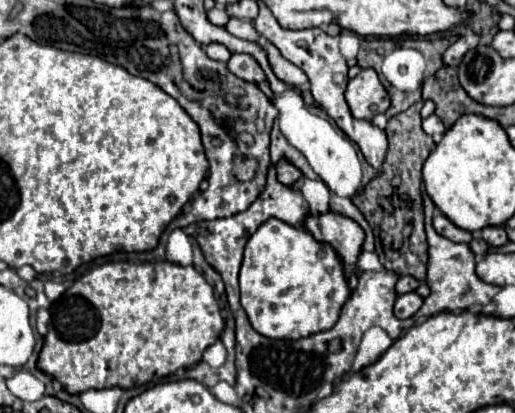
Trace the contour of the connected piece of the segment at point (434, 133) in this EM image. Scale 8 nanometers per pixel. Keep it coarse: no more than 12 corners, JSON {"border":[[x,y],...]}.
{"border":[[436,114],[422,122],[424,132],[440,140],[446,132]]}

